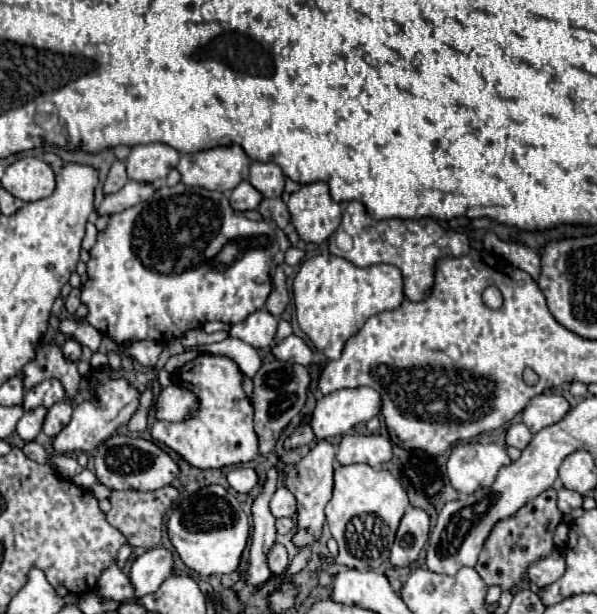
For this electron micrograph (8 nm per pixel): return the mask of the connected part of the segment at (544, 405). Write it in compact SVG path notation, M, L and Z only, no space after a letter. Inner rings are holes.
M545 392L535 396L523 410L523 424L535 434L545 426L559 422L569 410L569 402L553 392Z

